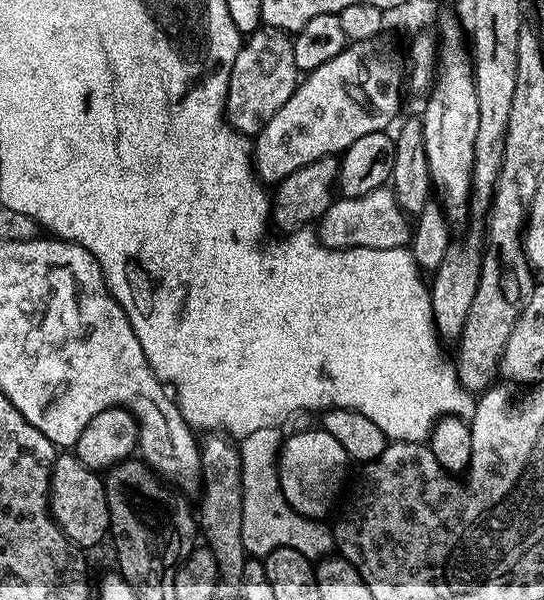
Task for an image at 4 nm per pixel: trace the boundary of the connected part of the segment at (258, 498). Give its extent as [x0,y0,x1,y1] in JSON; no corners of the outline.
[237,425,332,557]

